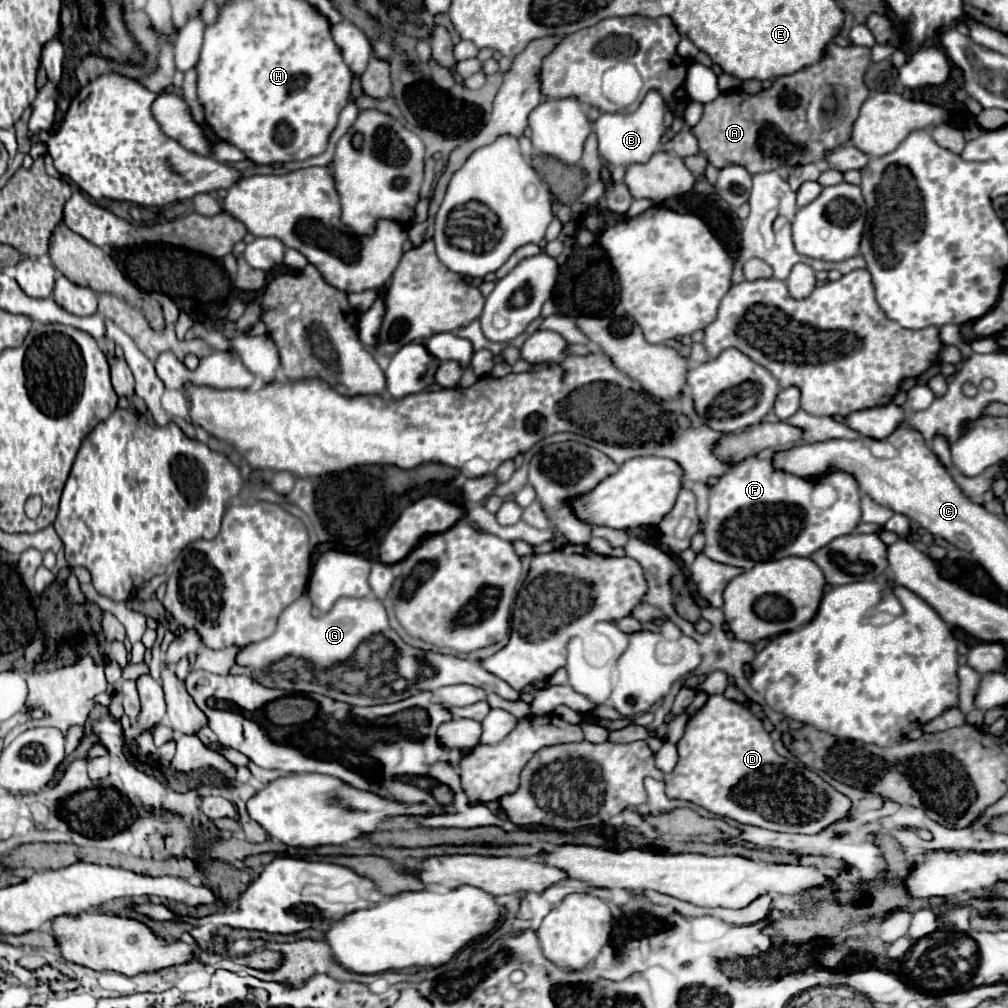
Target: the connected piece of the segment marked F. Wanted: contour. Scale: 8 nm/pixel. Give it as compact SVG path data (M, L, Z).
M748 457L746 461L730 467L716 481L716 485L710 487L710 509L708 519L702 527L702 533L706 537L704 553L714 561L752 569L760 561L778 561L784 557L810 557L814 551L828 545L832 539L852 533L860 523L860 487L856 479L844 471L830 471L824 475L824 479L836 487L838 501L832 507L818 509L810 503L814 483L804 477L796 477L776 469L772 465L772 459Z

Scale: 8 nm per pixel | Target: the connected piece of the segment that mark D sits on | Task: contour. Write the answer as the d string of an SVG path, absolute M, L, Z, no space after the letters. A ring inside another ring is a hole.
M708 695L706 705L688 719L686 731L678 741L678 757L678 765L666 777L666 795L672 799L686 799L714 815L734 819L742 825L756 825L780 833L816 835L830 823L846 817L852 805L846 795L822 781L814 771L780 757L762 721L746 709L746 705L730 701L724 695Z

